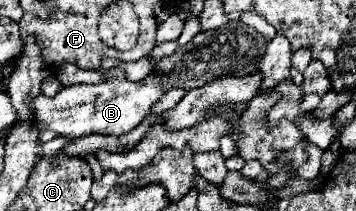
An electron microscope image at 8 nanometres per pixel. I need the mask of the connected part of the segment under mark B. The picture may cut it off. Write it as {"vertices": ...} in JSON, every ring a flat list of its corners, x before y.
{"vertices":[[109,70,107,80,101,84,77,84,63,88,57,96,37,96,27,102,37,116,41,130,53,130,67,140,75,140,87,134,123,134,141,124,149,114,151,106,163,96,161,84,155,82,153,76,147,76,141,82,125,80,121,70]]}

